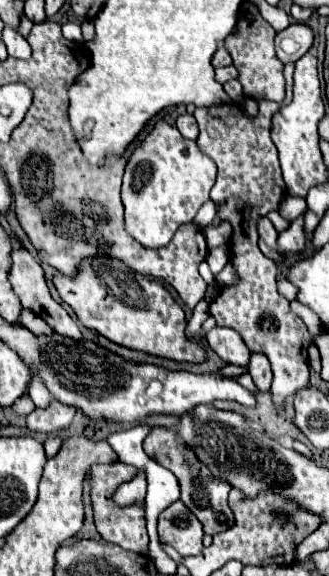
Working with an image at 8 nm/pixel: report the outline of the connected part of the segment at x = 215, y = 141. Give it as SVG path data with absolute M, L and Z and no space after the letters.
M257 99L259 111L255 117L245 115L245 111L235 105L235 103L221 103L221 105L211 105L211 107L197 107L193 117L199 123L199 137L197 145L203 153L207 153L219 167L217 181L211 189L211 201L217 205L217 215L221 221L231 223L231 237L229 237L229 247L231 247L231 263L235 267L237 283L231 287L221 289L219 297L209 305L209 313L215 317L219 327L231 327L237 333L241 333L243 341L253 353L265 353L271 361L273 367L273 385L271 385L271 395L273 403L277 409L283 407L283 401L291 397L297 389L303 385L309 385L309 361L307 361L307 349L313 341L311 333L307 331L305 323L301 321L299 315L295 315L289 307L289 301L279 295L277 291L277 265L275 261L267 259L259 247L257 247L257 221L265 217L269 211L277 211L281 201L285 199L285 183L281 177L281 167L277 159L277 149L269 137L271 131L271 117L279 111L283 103L275 103L269 99Z

